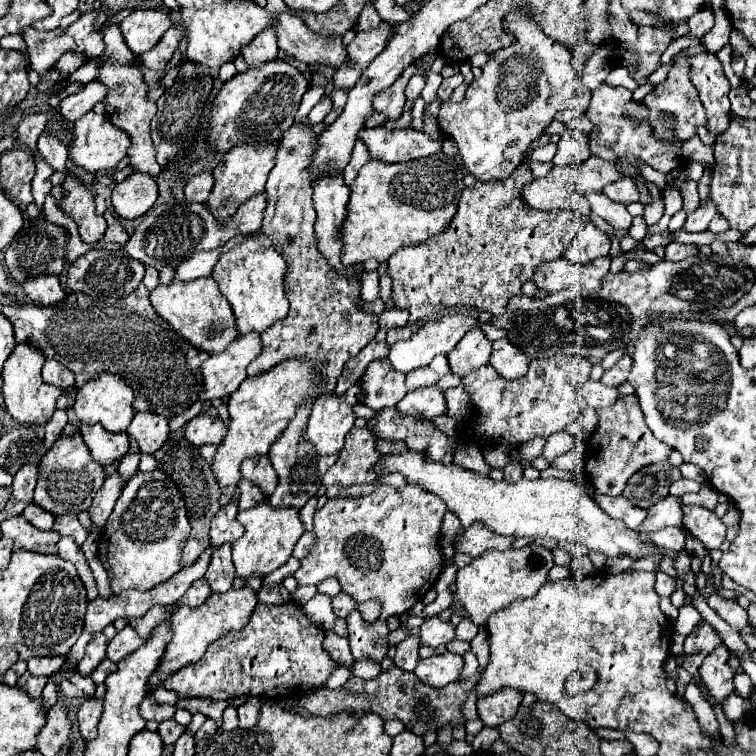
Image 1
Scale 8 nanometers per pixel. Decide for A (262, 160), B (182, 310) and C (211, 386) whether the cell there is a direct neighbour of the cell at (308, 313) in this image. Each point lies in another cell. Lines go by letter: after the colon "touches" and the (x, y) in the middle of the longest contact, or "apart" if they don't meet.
A: touches (271, 168)
B: apart
C: touches (255, 356)

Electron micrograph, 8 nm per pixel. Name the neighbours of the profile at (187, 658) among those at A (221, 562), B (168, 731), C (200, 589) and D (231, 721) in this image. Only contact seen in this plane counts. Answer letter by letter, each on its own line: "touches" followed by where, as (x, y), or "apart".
A: touches (220, 591)
B: apart
C: touches (196, 605)
D: apart

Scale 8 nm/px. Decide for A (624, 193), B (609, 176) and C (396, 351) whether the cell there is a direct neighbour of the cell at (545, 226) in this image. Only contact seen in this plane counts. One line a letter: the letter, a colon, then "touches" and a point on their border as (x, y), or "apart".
A: apart
B: touches (540, 209)
C: touches (446, 312)

